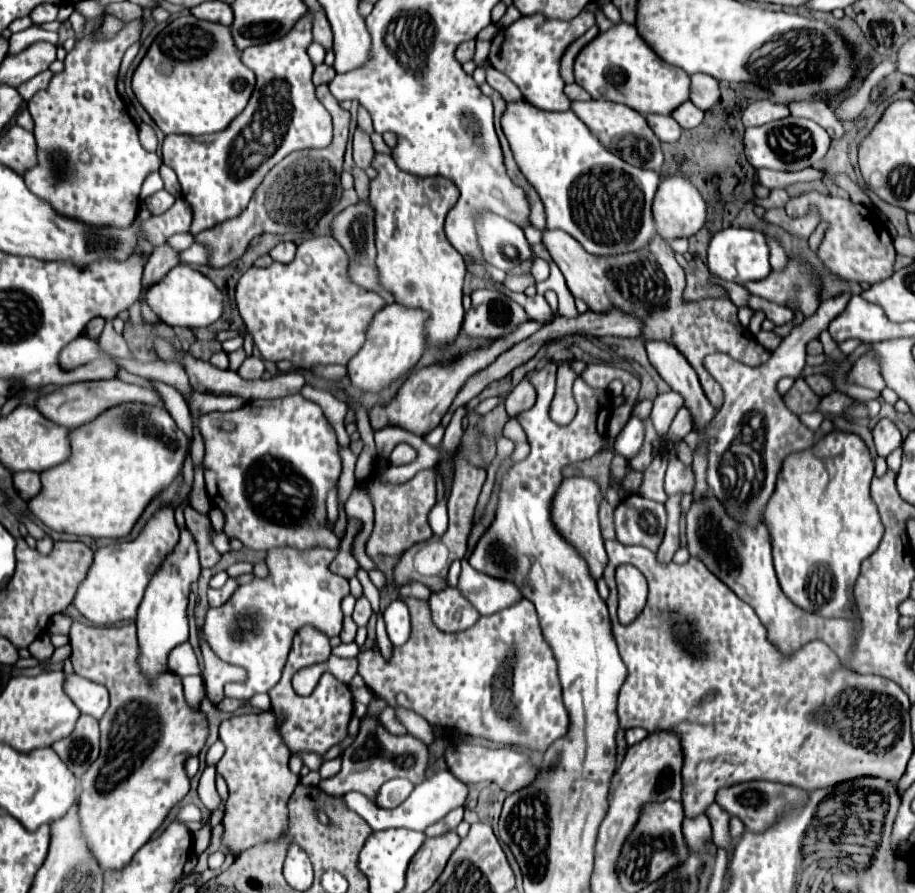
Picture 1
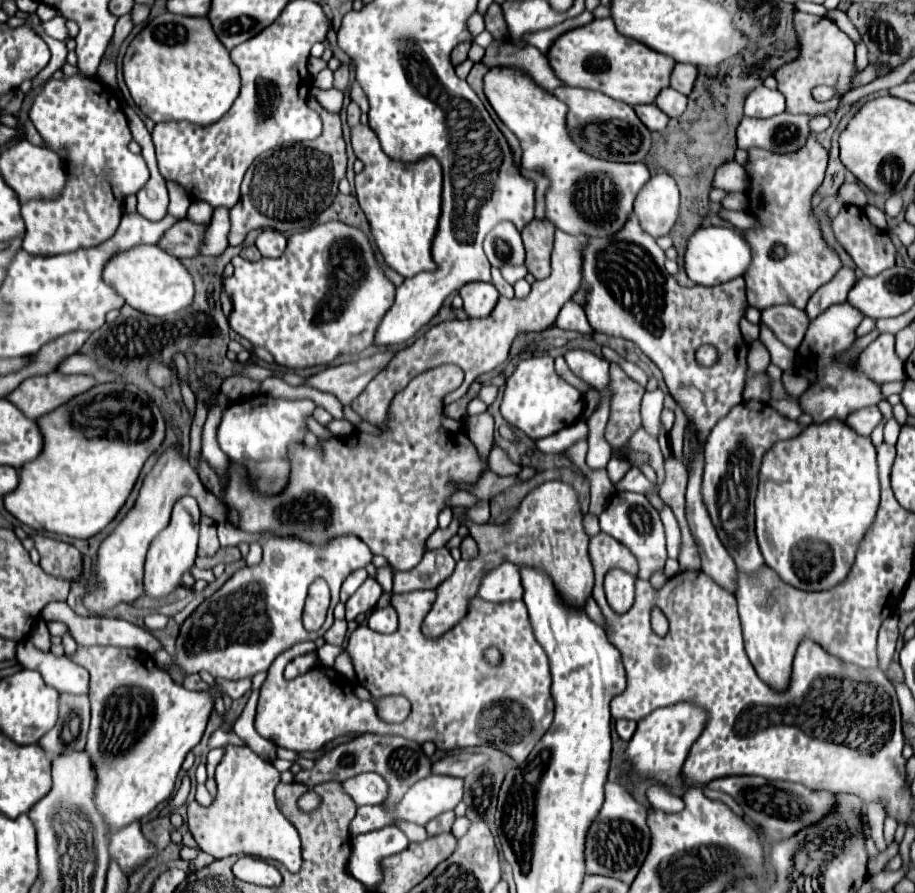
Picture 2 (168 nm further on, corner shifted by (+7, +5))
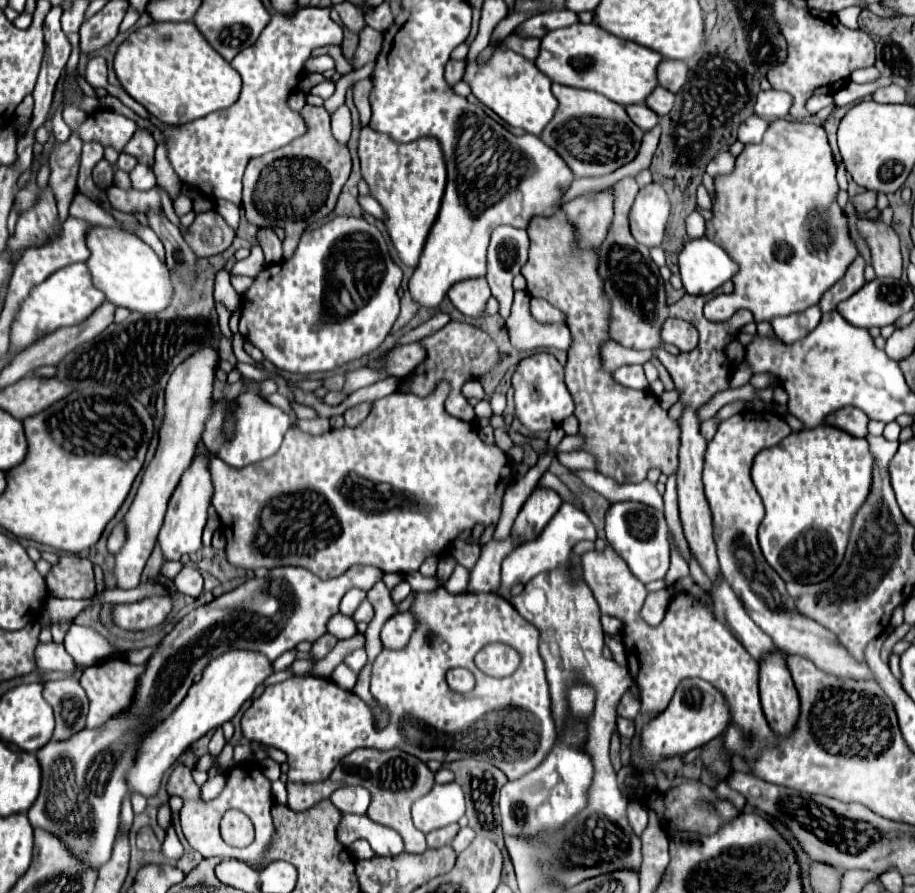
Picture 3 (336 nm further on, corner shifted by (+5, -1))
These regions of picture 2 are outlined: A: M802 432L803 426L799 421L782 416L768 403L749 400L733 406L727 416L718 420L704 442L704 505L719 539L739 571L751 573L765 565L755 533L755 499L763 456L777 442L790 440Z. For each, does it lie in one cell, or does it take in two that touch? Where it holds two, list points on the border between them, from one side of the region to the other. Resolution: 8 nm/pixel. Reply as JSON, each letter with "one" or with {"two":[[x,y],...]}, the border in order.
{"A":"one"}

